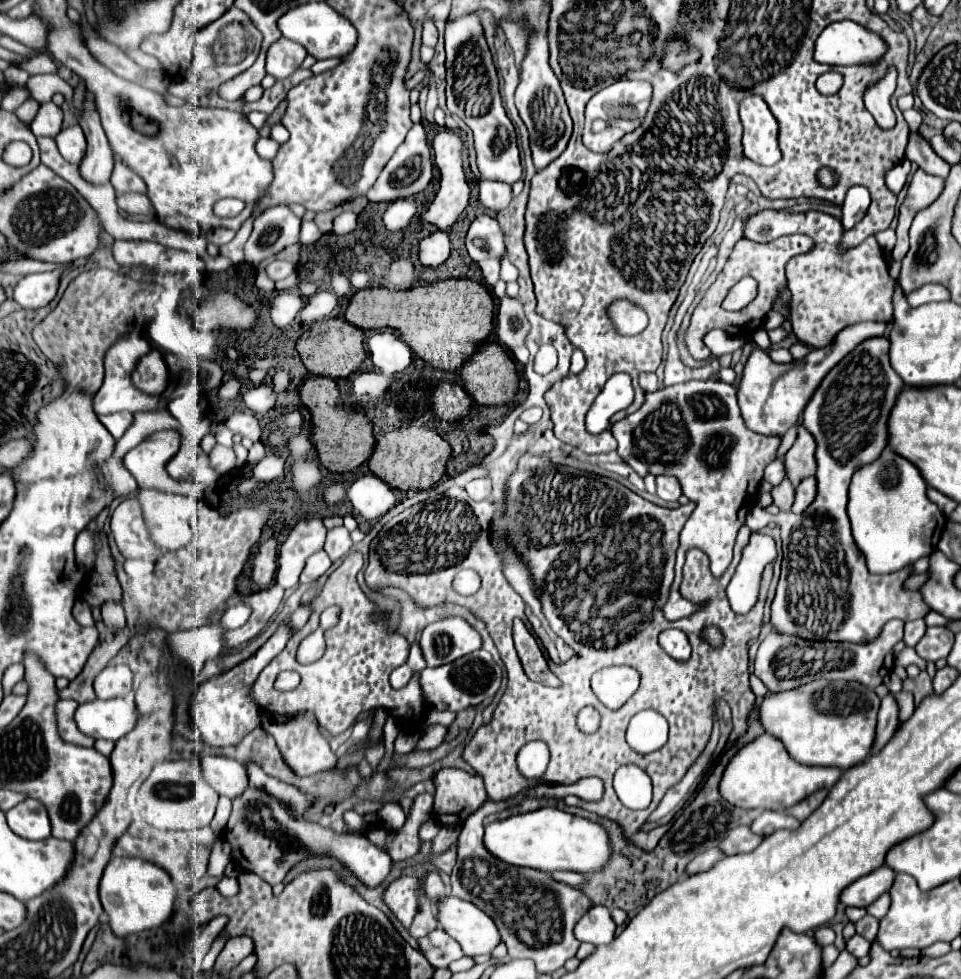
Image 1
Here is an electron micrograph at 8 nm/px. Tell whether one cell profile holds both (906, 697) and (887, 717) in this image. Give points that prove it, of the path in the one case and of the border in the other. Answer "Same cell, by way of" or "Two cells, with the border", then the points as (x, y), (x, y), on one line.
Two cells, with the border (894, 694), (894, 697), (898, 702), (898, 706), (900, 706), (898, 726)

